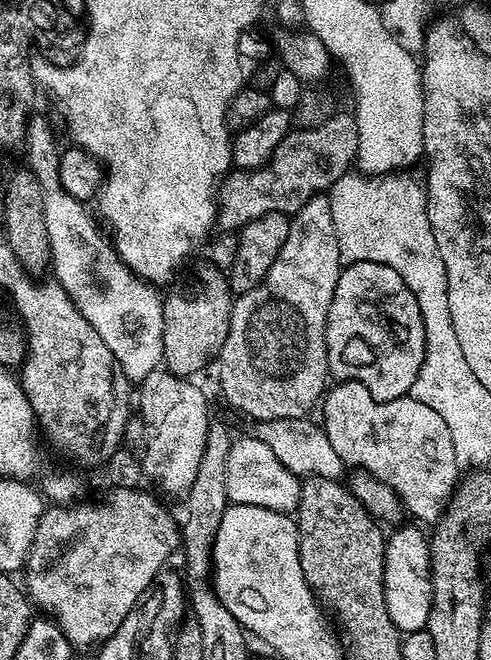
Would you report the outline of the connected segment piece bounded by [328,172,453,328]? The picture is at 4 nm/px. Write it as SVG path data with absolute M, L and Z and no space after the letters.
M349 172L332 184L328 197L331 202L331 216L335 222L335 234L339 240L339 254L343 265L372 261L397 270L399 277L414 294L418 302L423 324L453 325L449 310L448 279L441 255L438 254L434 232L430 228L427 189L408 172L388 173L385 176L368 176Z

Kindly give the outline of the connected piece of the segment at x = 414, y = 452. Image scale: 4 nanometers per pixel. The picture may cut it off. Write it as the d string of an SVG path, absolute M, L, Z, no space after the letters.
M346 380L335 385L337 388L329 387L326 395L322 400L322 408L324 404L324 420L322 419L323 427L328 433L328 441L330 446L334 446L334 454L338 454L338 458L344 460L345 465L354 466L353 469L363 470L371 476L375 476L381 480L386 486L393 489L402 501L403 507L408 508L420 520L429 520L435 522L444 515L444 509L448 507L453 495L454 489L458 484L458 467L454 456L454 442L451 441L450 431L446 428L446 424L430 407L423 405L422 402L413 399L411 395L400 397L399 400L375 400L370 394L370 390L366 390L366 386L357 383L356 380Z

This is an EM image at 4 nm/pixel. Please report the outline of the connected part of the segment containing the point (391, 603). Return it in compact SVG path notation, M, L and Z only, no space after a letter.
M400 528L387 537L384 545L384 597L386 610L401 634L422 632L428 627L428 615L432 609L432 554L429 541L416 528Z

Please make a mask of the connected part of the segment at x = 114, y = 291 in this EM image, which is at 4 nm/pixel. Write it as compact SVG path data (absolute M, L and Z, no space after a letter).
M39 114L33 115L28 121L28 138L26 141L26 153L32 163L30 172L40 182L44 192L44 213L46 214L46 226L48 234L52 238L52 254L55 260L54 272L58 275L59 283L63 284L68 292L68 297L78 306L78 310L94 330L98 330L98 338L106 342L106 346L112 351L112 359L121 369L128 372L137 372L140 378L146 377L152 371L159 369L165 363L164 355L164 300L159 296L157 289L149 281L140 279L132 269L124 265L123 260L116 255L115 249L100 237L92 216L87 212L85 201L66 194L57 185L58 166L60 165L61 149L56 148L56 138L52 134L52 128Z

